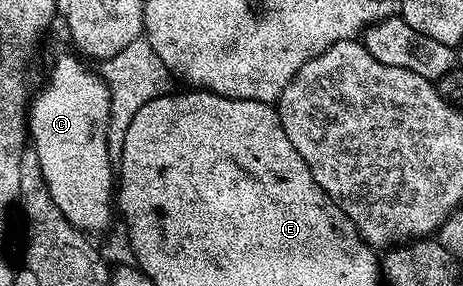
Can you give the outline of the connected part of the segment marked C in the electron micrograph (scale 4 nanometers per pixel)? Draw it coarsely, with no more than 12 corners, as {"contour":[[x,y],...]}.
{"contour":[[72,52],[27,109],[47,190],[94,235],[115,214],[109,88]]}

